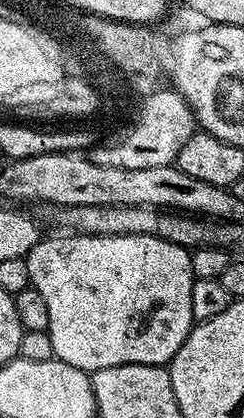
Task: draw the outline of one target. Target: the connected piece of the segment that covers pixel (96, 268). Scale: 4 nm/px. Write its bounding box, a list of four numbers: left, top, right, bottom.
[24,234,196,373]

